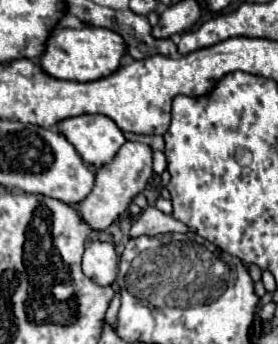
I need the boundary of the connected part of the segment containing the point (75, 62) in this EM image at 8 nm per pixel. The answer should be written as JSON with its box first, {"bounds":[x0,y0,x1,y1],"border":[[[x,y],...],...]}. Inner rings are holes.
{"bounds":[39,28,127,82],"border":[[[57,28],[53,30],[45,54],[39,58],[41,68],[61,80],[77,80],[77,82],[93,82],[105,76],[111,76],[121,66],[121,58],[127,54],[125,40],[107,28]]]}

